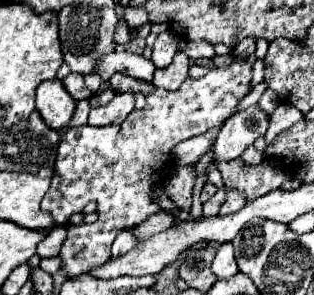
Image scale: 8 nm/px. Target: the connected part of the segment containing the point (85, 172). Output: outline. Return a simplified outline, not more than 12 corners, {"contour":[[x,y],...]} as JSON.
{"contour":[[235,58],[155,90],[121,126],[69,128],[41,200],[69,224],[67,276],[107,262],[119,230],[161,210],[171,148],[249,92]]}

